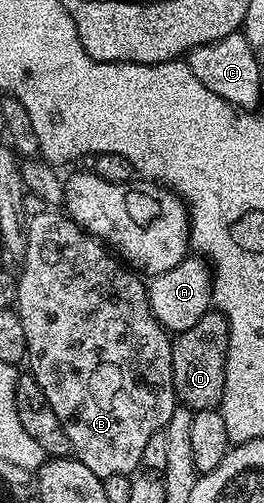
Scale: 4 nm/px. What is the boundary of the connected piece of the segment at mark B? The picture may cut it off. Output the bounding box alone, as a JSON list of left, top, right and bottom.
[16,209,176,480]

